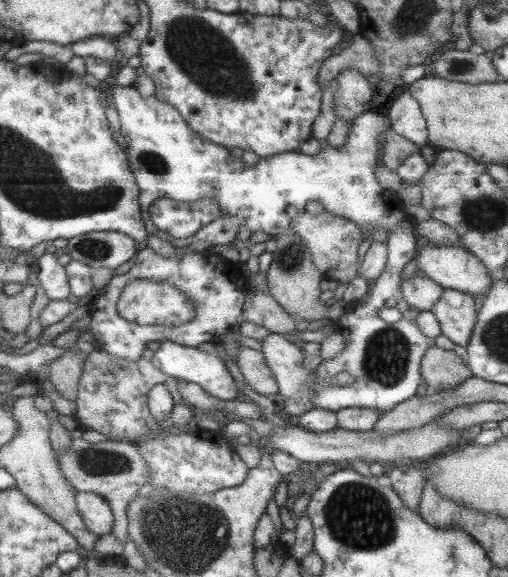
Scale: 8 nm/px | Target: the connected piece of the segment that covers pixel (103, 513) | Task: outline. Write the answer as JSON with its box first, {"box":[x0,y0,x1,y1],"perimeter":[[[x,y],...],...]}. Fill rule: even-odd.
{"box":[75,492,115,537],"perimeter":[[[78,492],[75,501],[88,529],[98,534],[98,537],[112,533],[115,517],[110,505],[100,495]]]}

